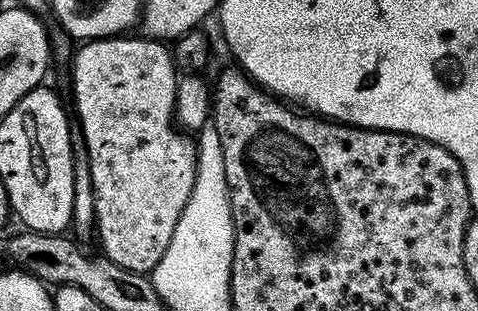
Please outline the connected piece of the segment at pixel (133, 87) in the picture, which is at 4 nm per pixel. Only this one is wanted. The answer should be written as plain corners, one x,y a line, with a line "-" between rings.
115,35
87,40
77,46
72,58
74,69
74,109
78,112
78,121
82,124
82,137
86,140
86,157
90,160
90,185
94,198
94,221
98,229
98,241
102,244
101,252
112,263
126,268
130,272
153,274
156,263
164,259
164,251
168,251
168,243
172,239
172,231
176,231
176,223
184,211
184,203
188,203
188,195
192,195
192,183
196,179
196,159
198,151
193,140
190,141
181,128
176,127
174,115
174,100
176,99
176,83
178,77
176,61
169,48
165,49
163,42
151,39
145,35

